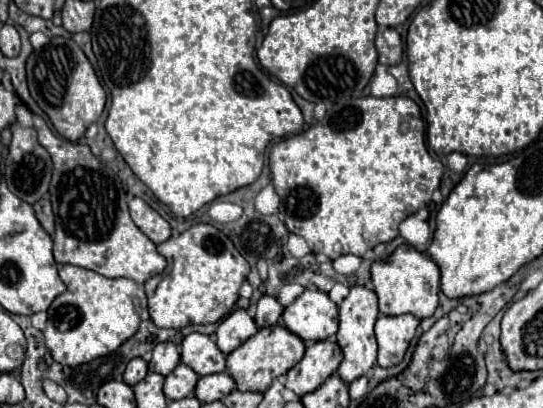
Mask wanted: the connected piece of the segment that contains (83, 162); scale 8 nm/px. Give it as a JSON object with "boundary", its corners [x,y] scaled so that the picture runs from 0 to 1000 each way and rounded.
{"boundary":[[[63,282],[74,355],[92,375],[99,419],[92,444],[92,493],[103,527],[99,635],[110,650],[144,650],[192,679],[232,679],[250,694],[273,689],[306,654],[287,600],[247,551],[236,522],[232,468],[217,429],[162,370],[162,355],[129,350],[103,336],[77,287]]]}

